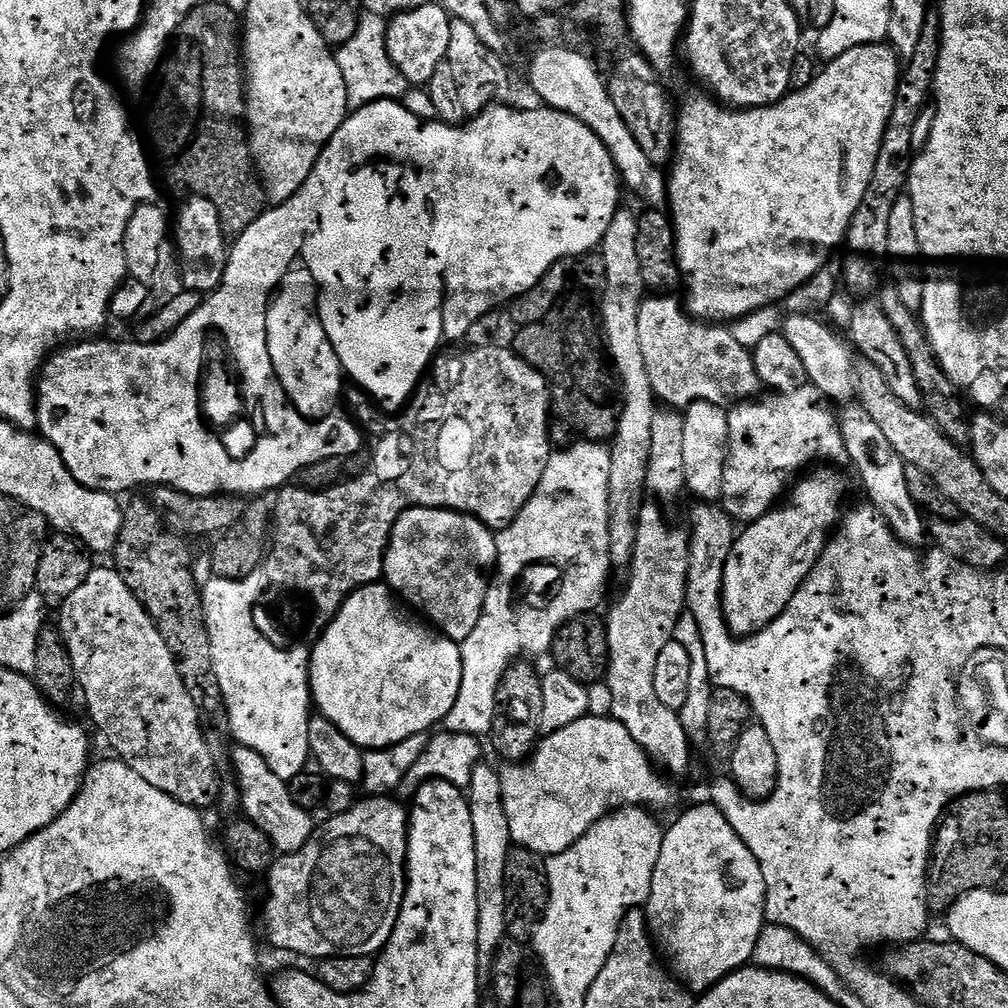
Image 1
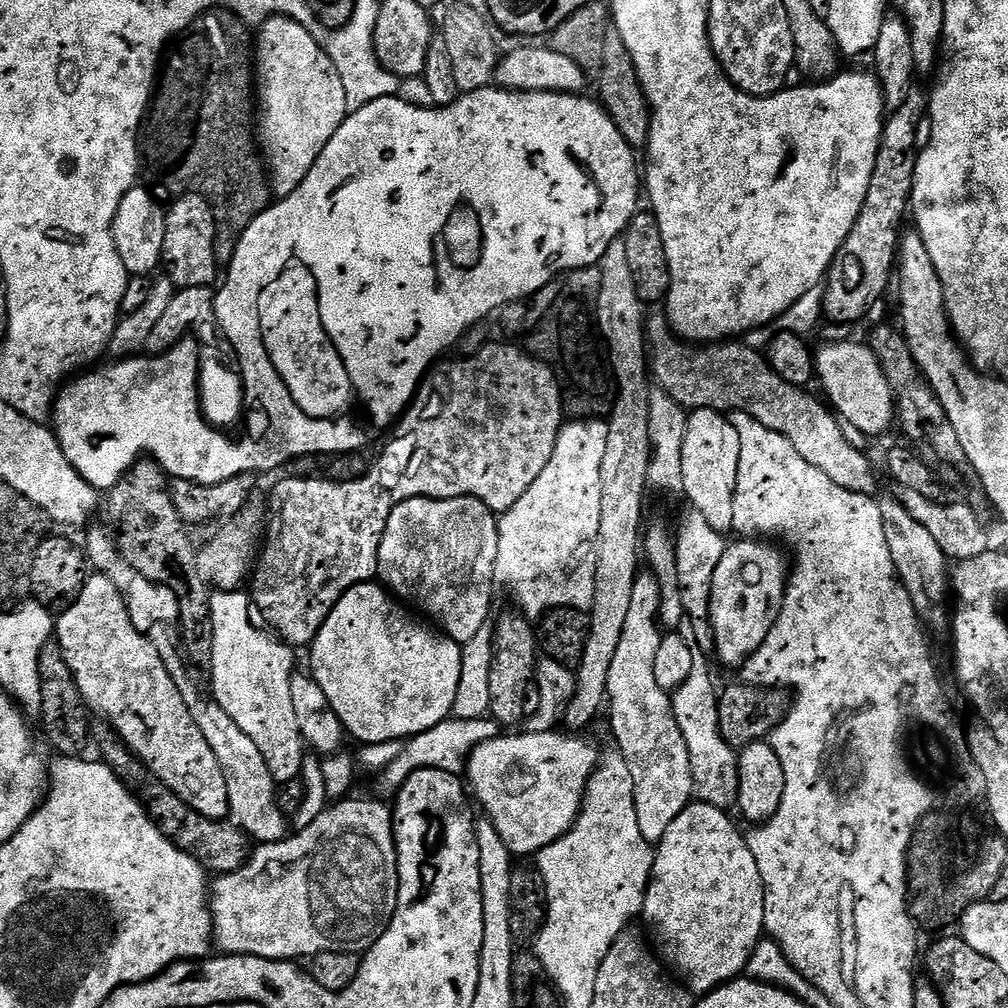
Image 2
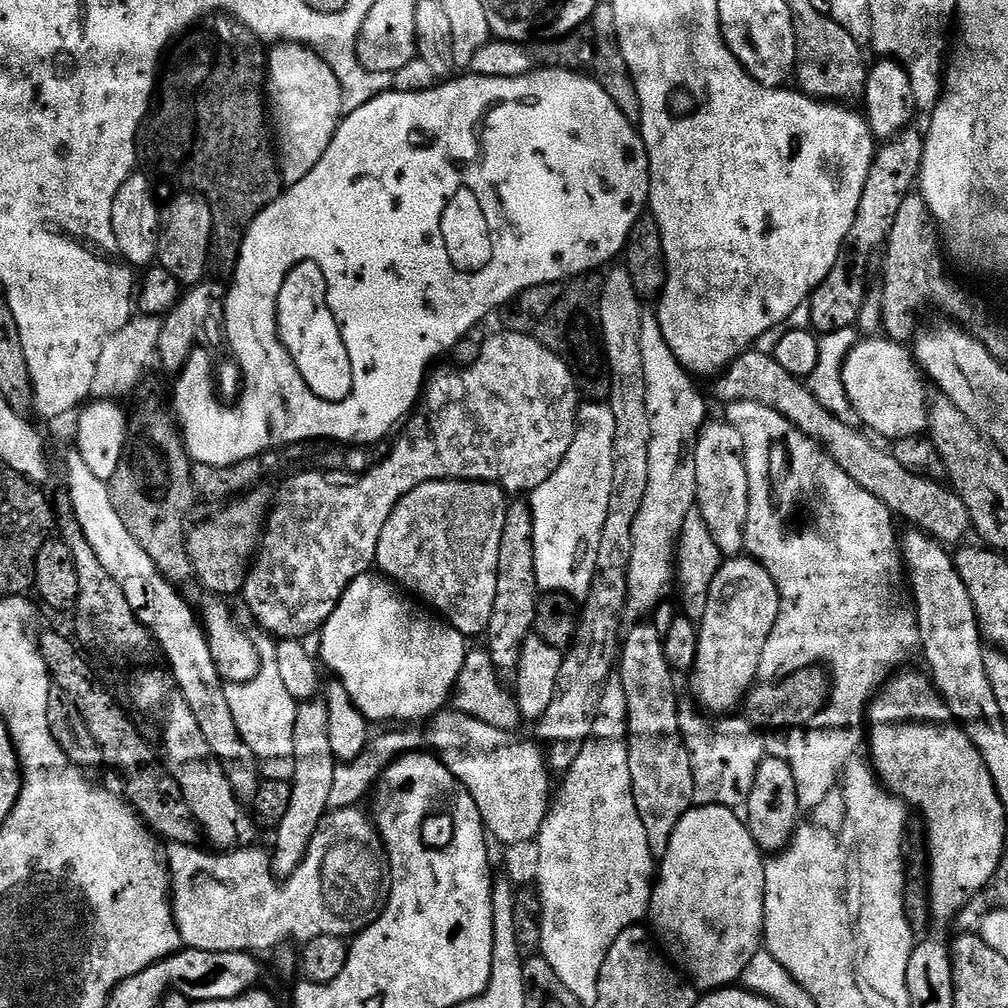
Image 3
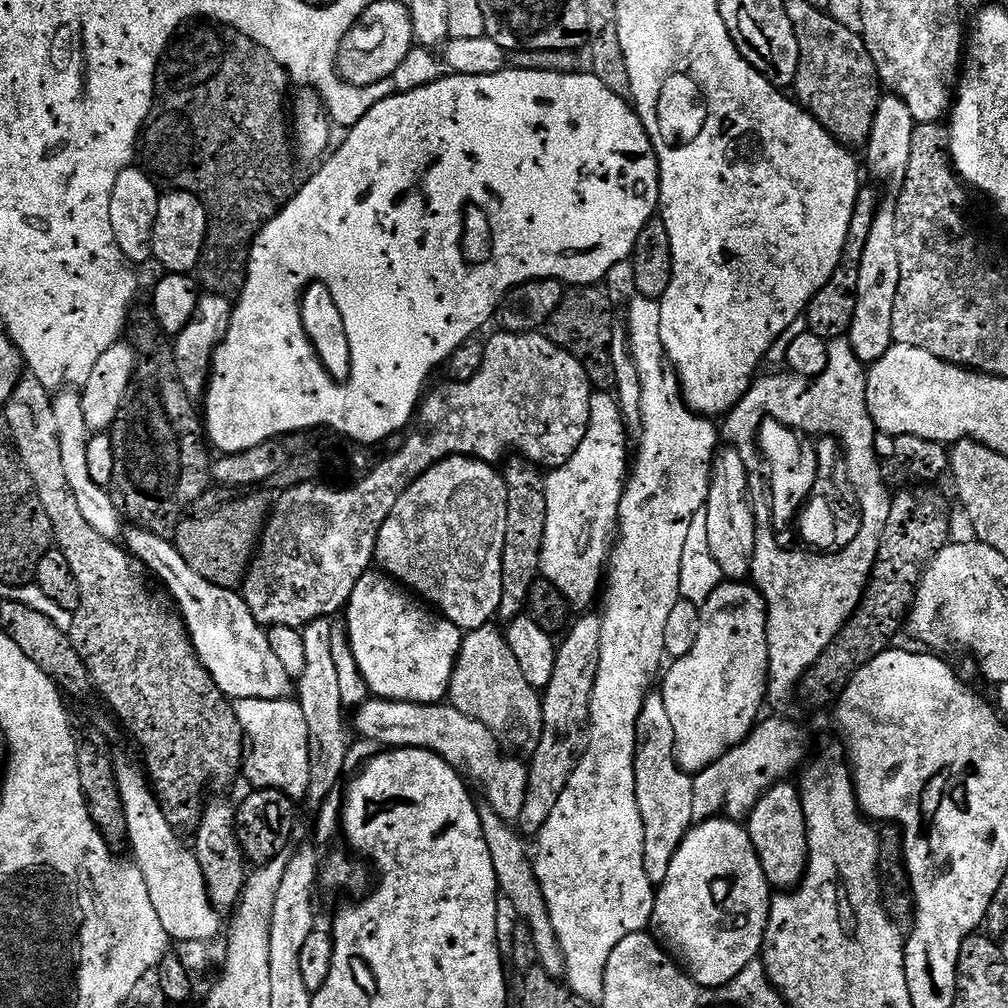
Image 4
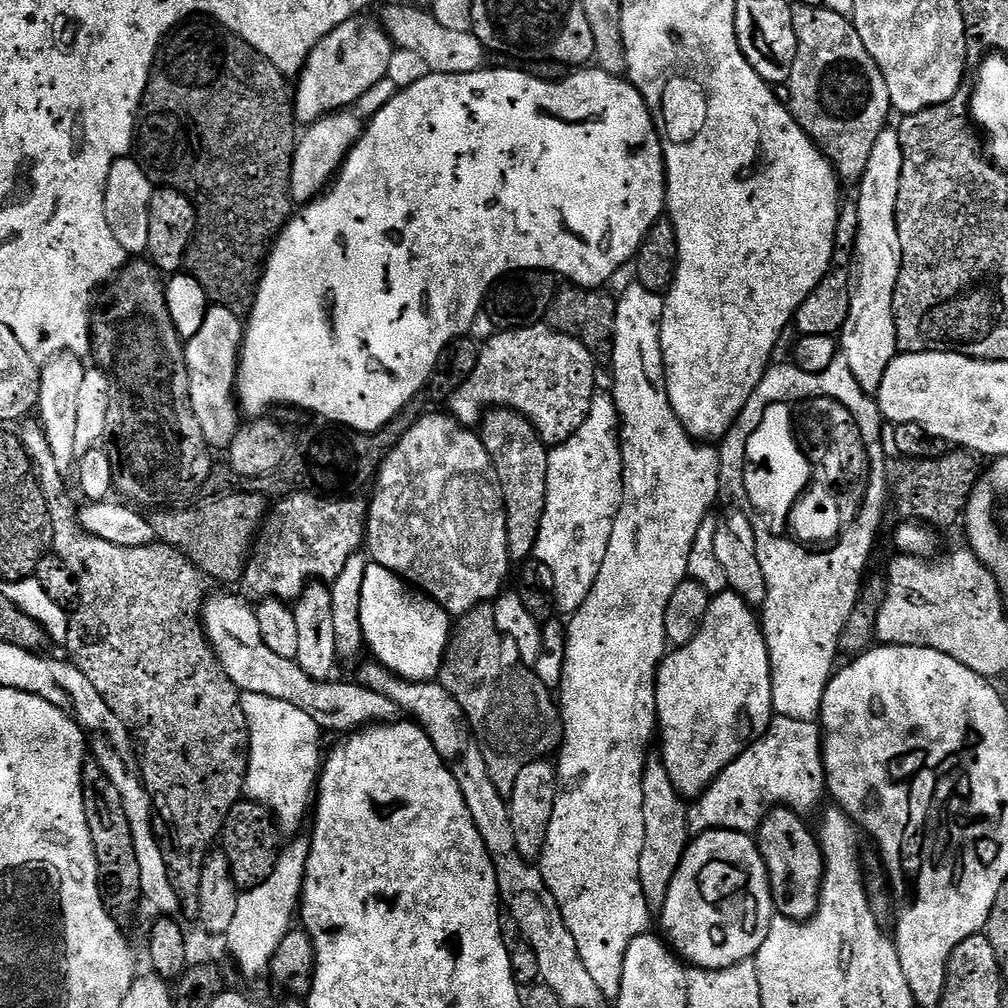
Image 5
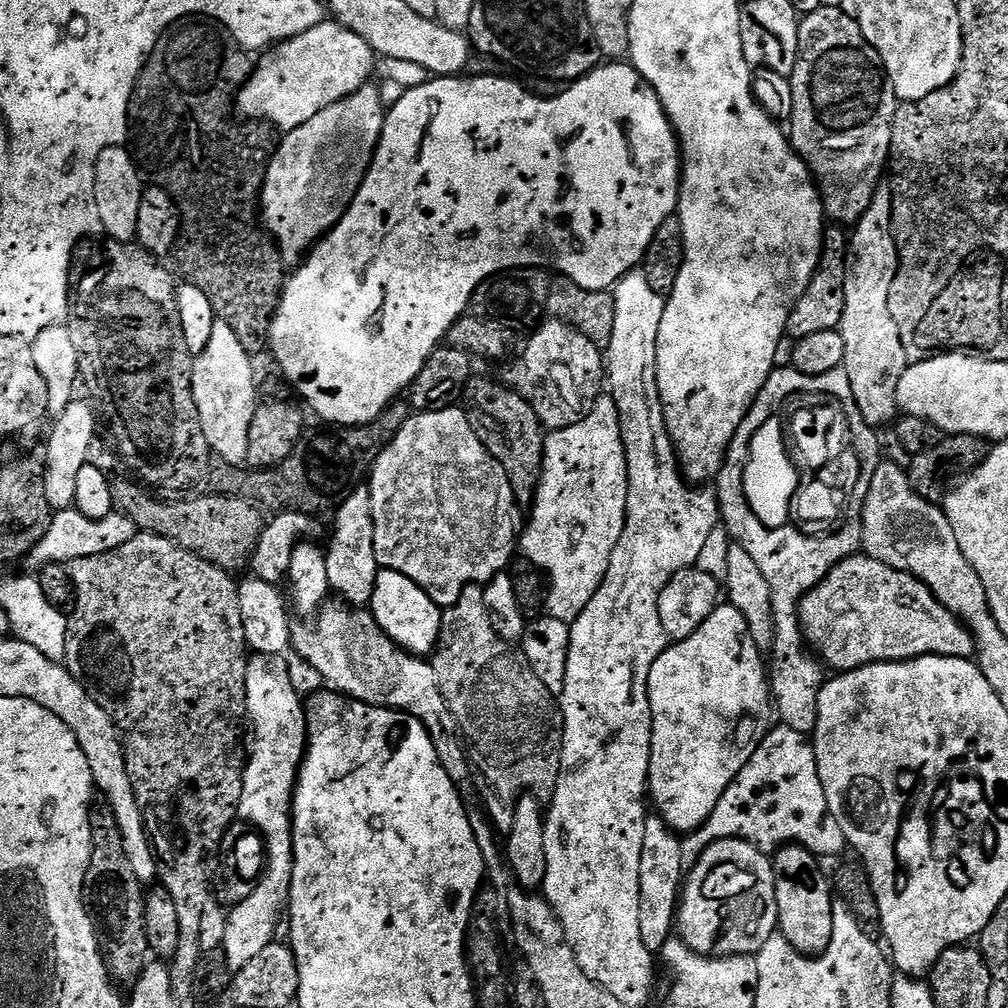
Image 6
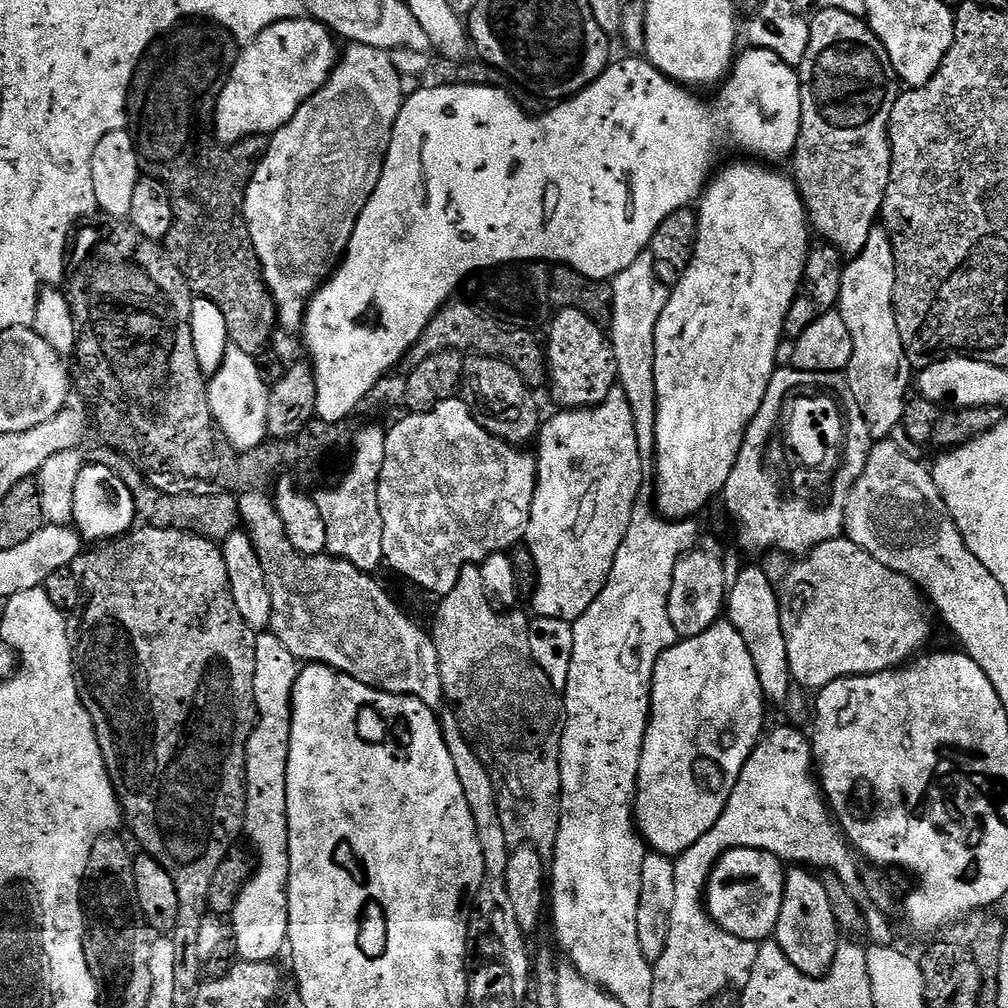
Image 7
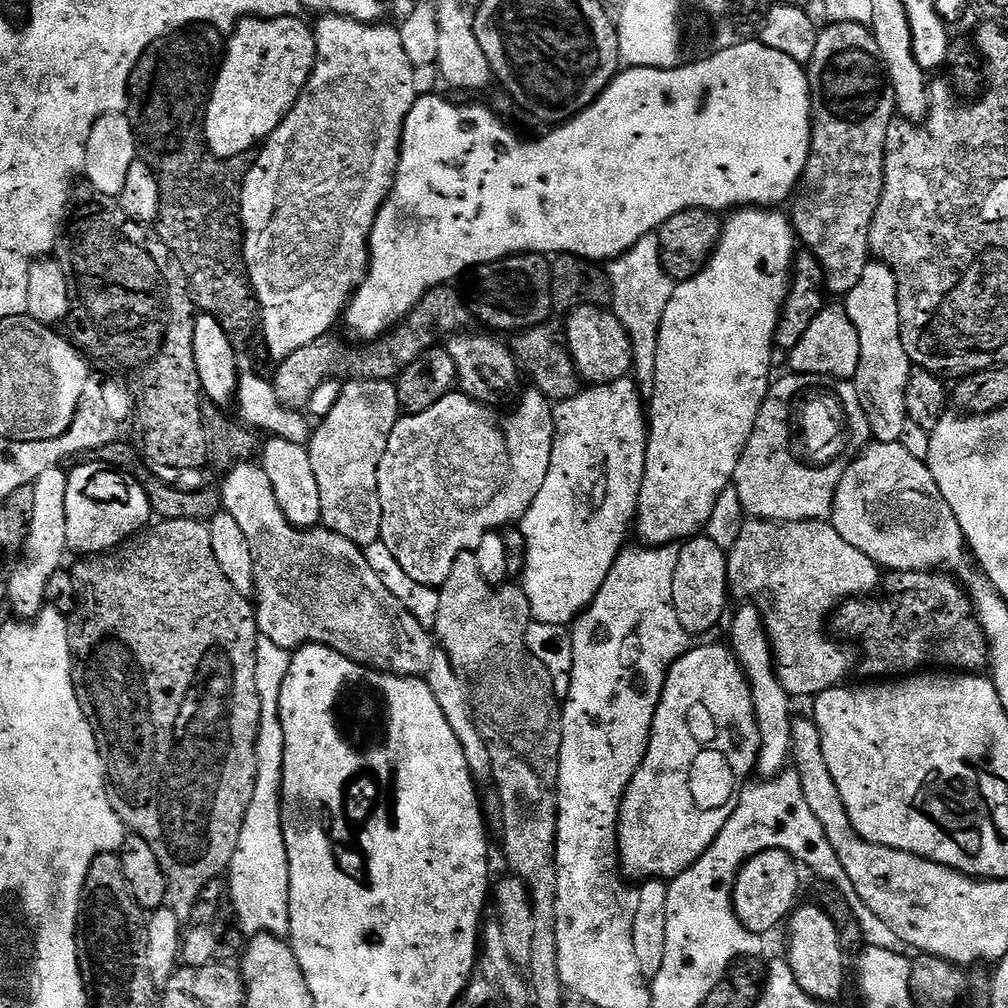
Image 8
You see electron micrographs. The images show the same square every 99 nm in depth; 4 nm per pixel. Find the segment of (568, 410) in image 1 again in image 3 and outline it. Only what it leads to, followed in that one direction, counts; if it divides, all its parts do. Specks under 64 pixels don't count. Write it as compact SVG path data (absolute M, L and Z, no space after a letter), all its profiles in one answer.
M588 274L583 277L582 283L584 285L580 285L580 282L569 283L561 291L560 300L550 310L550 314L546 314L546 318L536 328L534 335L542 346L546 346L568 363L568 368L576 379L577 389L589 401L604 402L612 395L612 375L608 373L608 362L604 355L604 341L600 334L600 286L602 280L599 275Z

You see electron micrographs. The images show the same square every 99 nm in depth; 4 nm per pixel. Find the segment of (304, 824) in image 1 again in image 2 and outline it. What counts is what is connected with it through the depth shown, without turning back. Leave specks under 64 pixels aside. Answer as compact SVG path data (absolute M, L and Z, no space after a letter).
M100 528L87 529L88 544L86 543L86 555L91 567L97 573L111 578L118 586L122 594L132 624L142 635L148 638L158 654L164 660L168 673L178 686L194 722L198 722L198 730L202 730L202 736L206 742L210 742L210 750L214 750L214 758L218 758L218 766L222 766L222 778L226 778L226 794L230 798L228 811L231 819L240 826L242 831L251 836L257 845L273 844L285 839L289 835L289 817L280 809L278 799L278 782L270 774L270 766L266 766L266 758L262 758L262 750L254 746L250 734L226 714L226 710L211 695L202 693L196 689L192 676L188 673L189 665L182 655L182 637L180 634L180 599L165 584L156 584L150 578L146 578L127 563L120 555L120 549L116 547L116 541L108 536Z

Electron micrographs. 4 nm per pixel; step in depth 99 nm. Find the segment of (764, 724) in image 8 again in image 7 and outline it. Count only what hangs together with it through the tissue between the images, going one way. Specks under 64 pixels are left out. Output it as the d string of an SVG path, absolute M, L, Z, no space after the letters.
M744 568L731 581L726 597L726 620L742 634L742 642L754 660L754 670L758 670L758 682L762 686L762 694L769 705L787 705L788 694L793 691L794 681L790 674L790 658L786 658L786 638L782 634L782 618L780 617L780 598L777 585L760 568Z

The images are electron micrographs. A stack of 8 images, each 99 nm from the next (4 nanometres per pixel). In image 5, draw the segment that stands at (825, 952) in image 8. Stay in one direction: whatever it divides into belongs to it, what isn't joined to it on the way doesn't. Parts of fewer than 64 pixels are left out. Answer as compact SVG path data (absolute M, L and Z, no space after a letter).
M777 806L765 816L760 823L754 839L756 847L760 849L764 865L768 871L768 881L772 891L772 907L779 915L791 920L811 920L820 909L820 887L824 881L824 851L820 849L817 833L808 829L803 815L792 811L791 808Z

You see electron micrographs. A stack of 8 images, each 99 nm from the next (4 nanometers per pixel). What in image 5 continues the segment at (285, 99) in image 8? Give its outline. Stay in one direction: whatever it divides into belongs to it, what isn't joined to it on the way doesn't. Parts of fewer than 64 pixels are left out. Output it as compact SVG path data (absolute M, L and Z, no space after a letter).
M357 14L342 22L305 62L294 84L294 107L301 125L315 124L326 115L351 109L351 104L358 103L371 88L387 81L394 43L379 23L376 25L366 17Z

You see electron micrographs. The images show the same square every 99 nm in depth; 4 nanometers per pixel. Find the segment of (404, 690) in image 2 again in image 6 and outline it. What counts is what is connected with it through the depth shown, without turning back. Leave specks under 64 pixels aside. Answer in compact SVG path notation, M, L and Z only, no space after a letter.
M385 568L376 576L376 589L370 605L372 617L399 648L414 656L427 657L440 641L442 610L430 598L427 588L420 588L406 574Z

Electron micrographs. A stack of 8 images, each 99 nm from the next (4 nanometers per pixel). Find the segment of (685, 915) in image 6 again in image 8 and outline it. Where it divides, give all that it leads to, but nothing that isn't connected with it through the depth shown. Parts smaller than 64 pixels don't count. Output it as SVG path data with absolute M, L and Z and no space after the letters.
M766 850L751 856L736 873L736 885L732 891L732 905L736 916L746 930L769 934L783 925L797 907L796 895L800 892L800 872L797 861L782 850Z

